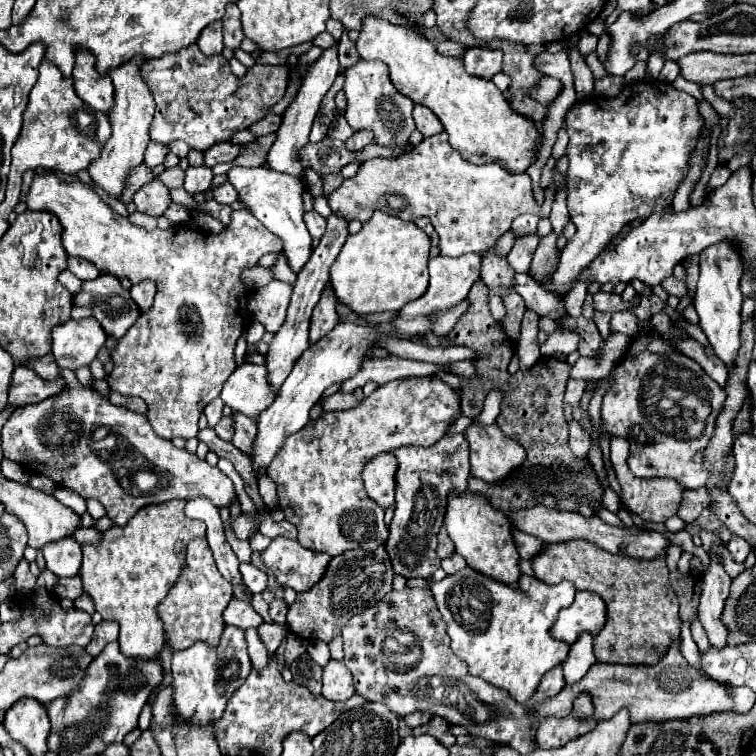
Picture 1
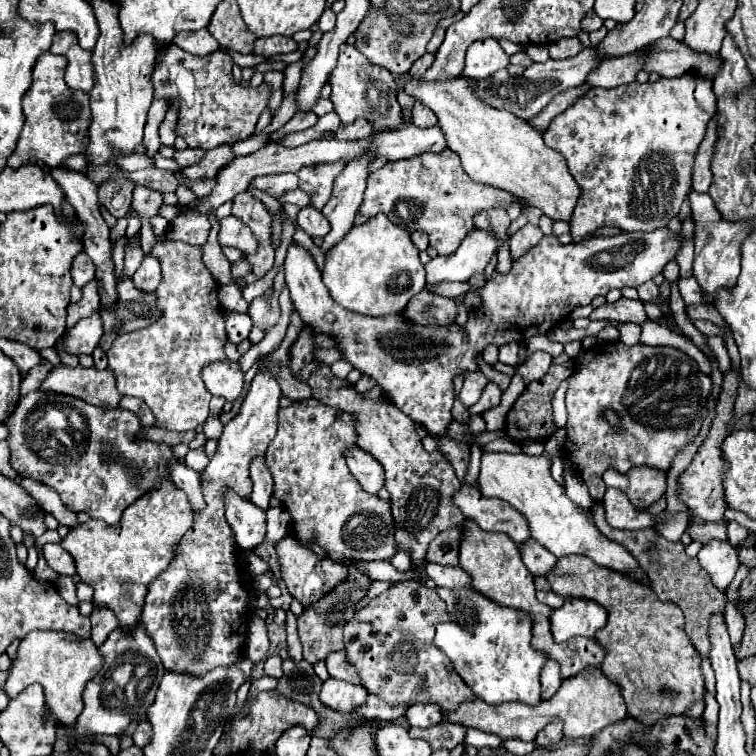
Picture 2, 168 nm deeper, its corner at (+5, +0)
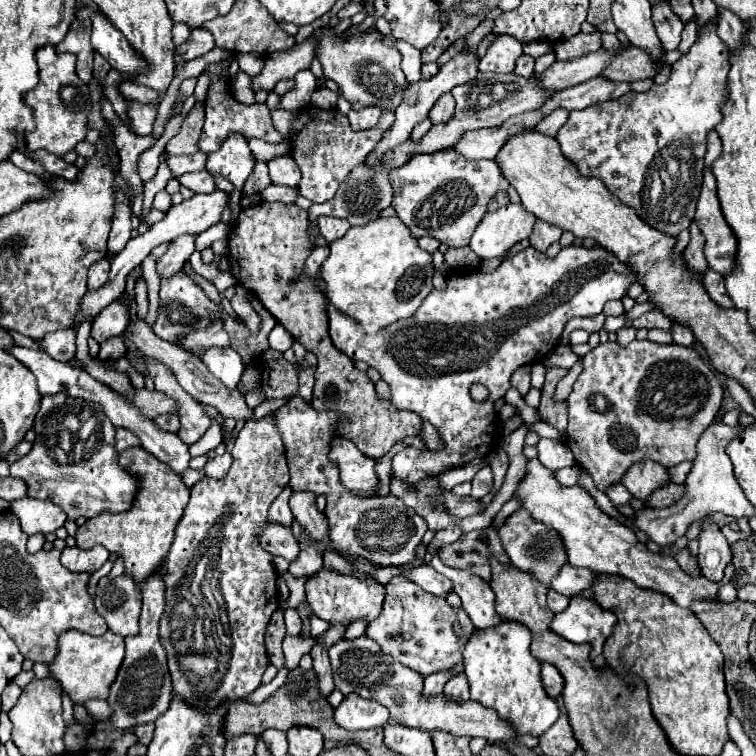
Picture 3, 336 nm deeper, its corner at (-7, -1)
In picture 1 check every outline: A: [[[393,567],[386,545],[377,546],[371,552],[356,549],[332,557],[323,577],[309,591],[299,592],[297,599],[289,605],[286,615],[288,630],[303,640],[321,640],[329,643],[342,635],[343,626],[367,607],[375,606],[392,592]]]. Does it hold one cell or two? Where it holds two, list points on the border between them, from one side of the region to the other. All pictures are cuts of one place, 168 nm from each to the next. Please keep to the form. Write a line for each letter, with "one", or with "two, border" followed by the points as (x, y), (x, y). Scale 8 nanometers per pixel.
A: one

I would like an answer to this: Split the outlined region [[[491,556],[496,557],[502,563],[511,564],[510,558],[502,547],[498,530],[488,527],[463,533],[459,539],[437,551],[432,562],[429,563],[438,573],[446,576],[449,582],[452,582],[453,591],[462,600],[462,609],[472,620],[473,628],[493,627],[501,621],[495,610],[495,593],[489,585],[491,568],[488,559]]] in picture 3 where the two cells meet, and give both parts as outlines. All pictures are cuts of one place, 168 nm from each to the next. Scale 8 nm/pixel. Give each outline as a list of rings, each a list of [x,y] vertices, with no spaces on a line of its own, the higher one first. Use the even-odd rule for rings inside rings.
[[[492,527],[463,533],[459,539],[445,545],[436,553],[447,567],[469,571],[484,581],[491,579],[488,563],[491,556],[502,563],[511,564],[502,547],[498,530]]]
[[[437,553],[429,564],[452,582],[453,591],[462,600],[462,609],[472,620],[473,628],[493,627],[501,621],[495,610],[495,593],[489,581],[484,581],[469,571],[447,567]]]

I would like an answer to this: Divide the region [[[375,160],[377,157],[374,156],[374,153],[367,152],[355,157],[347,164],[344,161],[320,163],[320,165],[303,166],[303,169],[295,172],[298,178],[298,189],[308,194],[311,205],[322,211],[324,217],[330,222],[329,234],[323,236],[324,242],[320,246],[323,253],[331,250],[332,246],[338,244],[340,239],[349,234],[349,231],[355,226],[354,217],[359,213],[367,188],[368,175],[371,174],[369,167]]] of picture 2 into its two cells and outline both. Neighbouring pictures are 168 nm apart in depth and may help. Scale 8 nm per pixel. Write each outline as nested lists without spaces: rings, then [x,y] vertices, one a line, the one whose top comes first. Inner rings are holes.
[[[363,153],[349,161],[336,178],[330,200],[322,208],[322,214],[331,225],[329,234],[323,236],[324,242],[320,246],[323,253],[331,250],[355,226],[354,217],[359,213],[368,175],[371,174],[369,167],[375,160],[377,157],[374,153]]]
[[[344,161],[325,163],[313,166],[303,166],[295,172],[298,178],[298,189],[308,194],[314,208],[322,211],[330,200],[334,182],[344,170]]]

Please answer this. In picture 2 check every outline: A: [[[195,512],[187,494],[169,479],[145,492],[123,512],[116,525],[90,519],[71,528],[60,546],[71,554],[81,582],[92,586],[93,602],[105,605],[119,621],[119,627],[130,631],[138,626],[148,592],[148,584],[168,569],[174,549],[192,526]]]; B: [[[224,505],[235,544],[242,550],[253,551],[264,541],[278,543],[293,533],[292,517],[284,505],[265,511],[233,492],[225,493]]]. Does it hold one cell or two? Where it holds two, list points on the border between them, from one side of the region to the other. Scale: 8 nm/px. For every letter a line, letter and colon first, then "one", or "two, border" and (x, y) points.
A: one
B: two, border (266, 511), (266, 526), (265, 540)

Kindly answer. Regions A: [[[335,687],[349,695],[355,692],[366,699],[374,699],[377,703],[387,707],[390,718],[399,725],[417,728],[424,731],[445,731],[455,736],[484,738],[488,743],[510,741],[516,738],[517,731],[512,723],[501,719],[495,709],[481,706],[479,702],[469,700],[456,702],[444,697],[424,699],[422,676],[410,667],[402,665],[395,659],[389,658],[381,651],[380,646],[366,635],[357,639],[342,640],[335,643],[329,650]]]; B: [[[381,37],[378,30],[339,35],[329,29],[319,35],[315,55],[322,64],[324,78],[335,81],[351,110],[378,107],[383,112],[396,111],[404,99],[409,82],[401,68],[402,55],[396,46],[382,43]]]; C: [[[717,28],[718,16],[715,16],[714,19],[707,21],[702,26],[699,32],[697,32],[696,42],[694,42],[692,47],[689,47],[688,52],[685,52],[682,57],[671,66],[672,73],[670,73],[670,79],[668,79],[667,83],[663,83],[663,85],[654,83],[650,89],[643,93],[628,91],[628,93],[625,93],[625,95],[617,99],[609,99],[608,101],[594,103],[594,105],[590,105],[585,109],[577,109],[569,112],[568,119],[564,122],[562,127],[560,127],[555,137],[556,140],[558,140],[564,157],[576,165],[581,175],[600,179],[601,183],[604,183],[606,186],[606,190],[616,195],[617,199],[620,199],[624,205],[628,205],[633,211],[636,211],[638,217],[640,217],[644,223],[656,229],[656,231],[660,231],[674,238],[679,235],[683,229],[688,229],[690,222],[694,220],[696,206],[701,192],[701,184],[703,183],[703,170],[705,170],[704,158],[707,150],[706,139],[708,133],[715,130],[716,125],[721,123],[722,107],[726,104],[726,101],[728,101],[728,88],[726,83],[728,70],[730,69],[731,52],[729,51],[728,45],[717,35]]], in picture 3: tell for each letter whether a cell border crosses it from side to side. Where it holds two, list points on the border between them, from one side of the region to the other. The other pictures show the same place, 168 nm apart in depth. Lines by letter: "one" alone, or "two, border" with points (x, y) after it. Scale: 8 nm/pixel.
A: one
B: one
C: one

